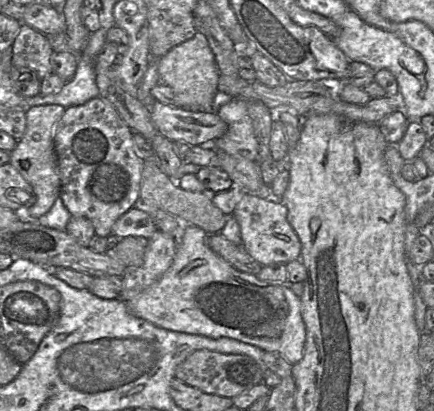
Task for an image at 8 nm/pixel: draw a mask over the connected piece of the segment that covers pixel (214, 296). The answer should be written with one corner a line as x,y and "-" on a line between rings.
184,225
172,265
152,285
126,302
129,311
164,329
197,334
208,338
232,338
262,351
277,353
295,365
304,356
306,328
301,301
283,282
262,281
257,276
235,269
207,244
208,234
194,225

